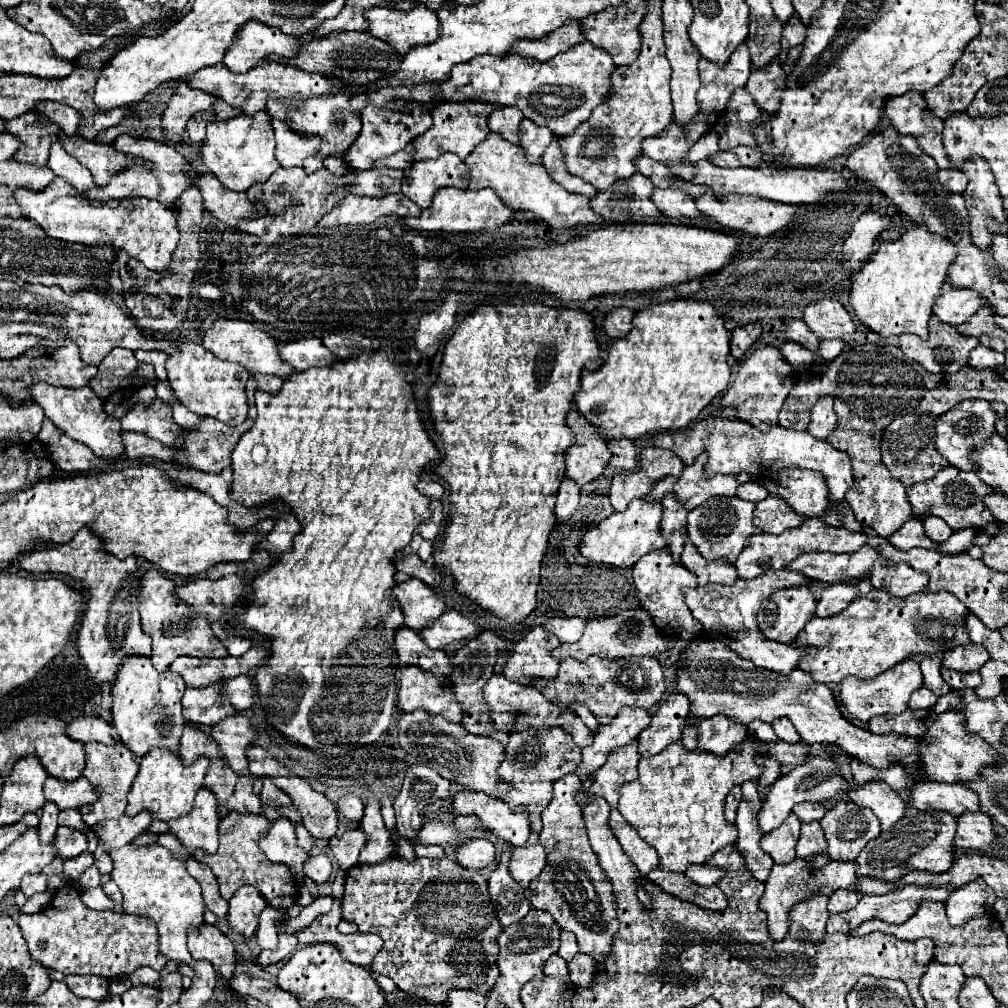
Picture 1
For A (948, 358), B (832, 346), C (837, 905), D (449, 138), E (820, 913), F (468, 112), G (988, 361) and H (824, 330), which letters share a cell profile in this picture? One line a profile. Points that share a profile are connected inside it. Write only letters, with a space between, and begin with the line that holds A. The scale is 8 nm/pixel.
A
B
C
D F
E
G
H

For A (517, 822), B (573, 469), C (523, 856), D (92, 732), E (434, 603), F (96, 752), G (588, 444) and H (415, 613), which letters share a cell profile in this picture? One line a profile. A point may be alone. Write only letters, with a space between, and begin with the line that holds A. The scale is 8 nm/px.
A
B G
C
D
E H
F

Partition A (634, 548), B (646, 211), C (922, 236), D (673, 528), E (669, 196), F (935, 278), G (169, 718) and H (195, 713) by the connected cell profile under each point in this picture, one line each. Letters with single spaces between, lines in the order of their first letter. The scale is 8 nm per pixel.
A
B
C F
D
E
G
H

